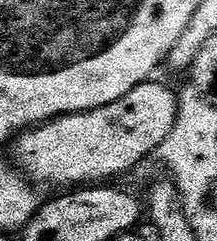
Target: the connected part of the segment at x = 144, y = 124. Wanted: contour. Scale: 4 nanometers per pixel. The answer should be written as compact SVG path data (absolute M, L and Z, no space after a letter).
M156 80L141 83L133 92L129 92L121 100L109 104L105 108L91 110L88 114L64 114L61 118L53 118L20 135L19 162L22 173L32 183L52 182L59 188L79 188L84 184L103 184L108 180L115 180L118 174L131 170L142 158L147 158L158 151L159 145L167 139L169 132L173 132L178 116L178 102L176 91L162 86Z

